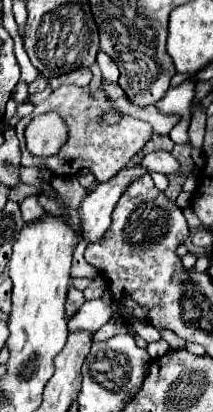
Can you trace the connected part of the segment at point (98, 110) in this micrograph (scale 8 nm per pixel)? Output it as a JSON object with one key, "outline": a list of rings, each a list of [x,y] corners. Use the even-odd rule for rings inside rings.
{"outline":[[[60,86],[50,94],[48,100],[36,104],[32,114],[19,120],[16,133],[20,142],[22,166],[43,166],[56,176],[72,176],[72,174],[78,174],[78,170],[88,168],[96,176],[96,180],[110,180],[120,168],[124,168],[132,160],[134,154],[138,154],[144,148],[144,144],[150,140],[152,126],[144,120],[136,120],[132,116],[116,112],[106,100],[102,90],[90,96],[88,86],[86,88]],[[46,112],[58,112],[62,116],[62,120],[68,124],[68,140],[56,156],[38,158],[27,150],[24,133],[36,116]]]}

